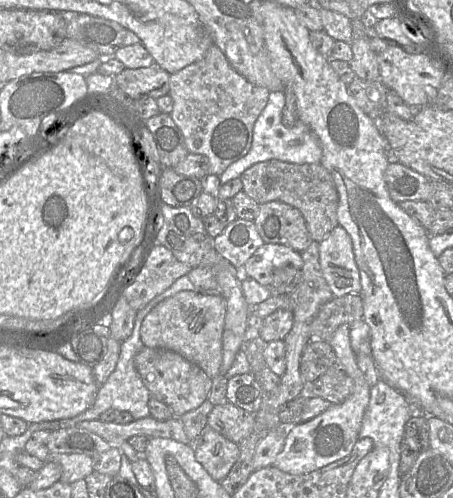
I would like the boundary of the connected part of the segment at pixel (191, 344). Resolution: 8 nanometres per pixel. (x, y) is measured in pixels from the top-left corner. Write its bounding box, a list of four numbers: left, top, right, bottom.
[140,291,226,379]

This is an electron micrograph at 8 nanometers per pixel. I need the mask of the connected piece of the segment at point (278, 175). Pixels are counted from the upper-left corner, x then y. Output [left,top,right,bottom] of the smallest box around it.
[240,159,338,241]

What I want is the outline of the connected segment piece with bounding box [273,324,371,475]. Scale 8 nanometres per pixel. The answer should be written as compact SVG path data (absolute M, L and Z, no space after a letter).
M340 325L328 341L333 348L342 369L354 381L353 392L340 404L332 406L315 418L290 426L286 431L283 450L278 454L273 466L291 474L302 475L323 468L348 456L362 426L363 417L370 401L371 387L356 362L356 354L351 348L350 325Z

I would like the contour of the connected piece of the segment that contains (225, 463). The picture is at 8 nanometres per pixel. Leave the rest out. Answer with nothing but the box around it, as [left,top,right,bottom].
[193,427,239,482]

